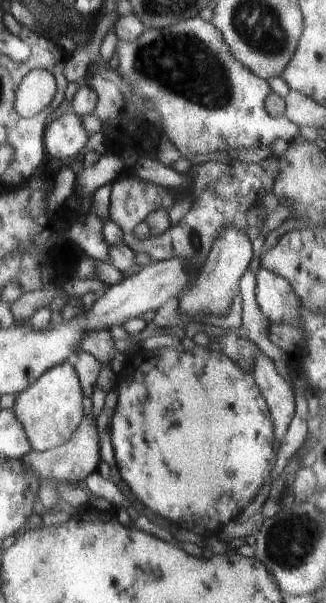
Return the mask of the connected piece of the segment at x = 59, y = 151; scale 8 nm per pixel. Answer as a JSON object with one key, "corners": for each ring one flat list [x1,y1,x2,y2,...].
{"corners":[[71,110,54,120,47,127,45,140,52,157,63,160,66,164,70,157,75,159,87,140,81,116]]}

